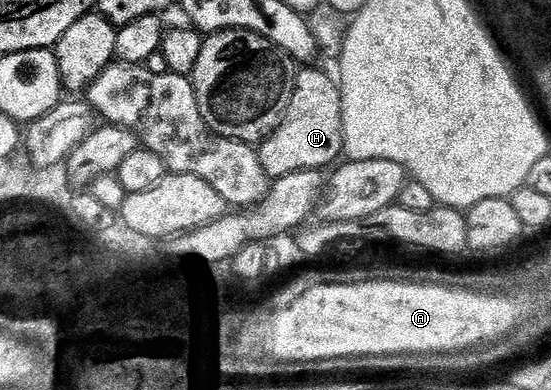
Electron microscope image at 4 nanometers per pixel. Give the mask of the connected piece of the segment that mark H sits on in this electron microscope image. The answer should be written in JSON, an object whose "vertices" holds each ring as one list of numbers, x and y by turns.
{"vertices":[[315,67,300,70,287,118,272,135,262,140,259,154,271,177,327,169,335,158,340,158,343,155,343,92,340,84]]}

